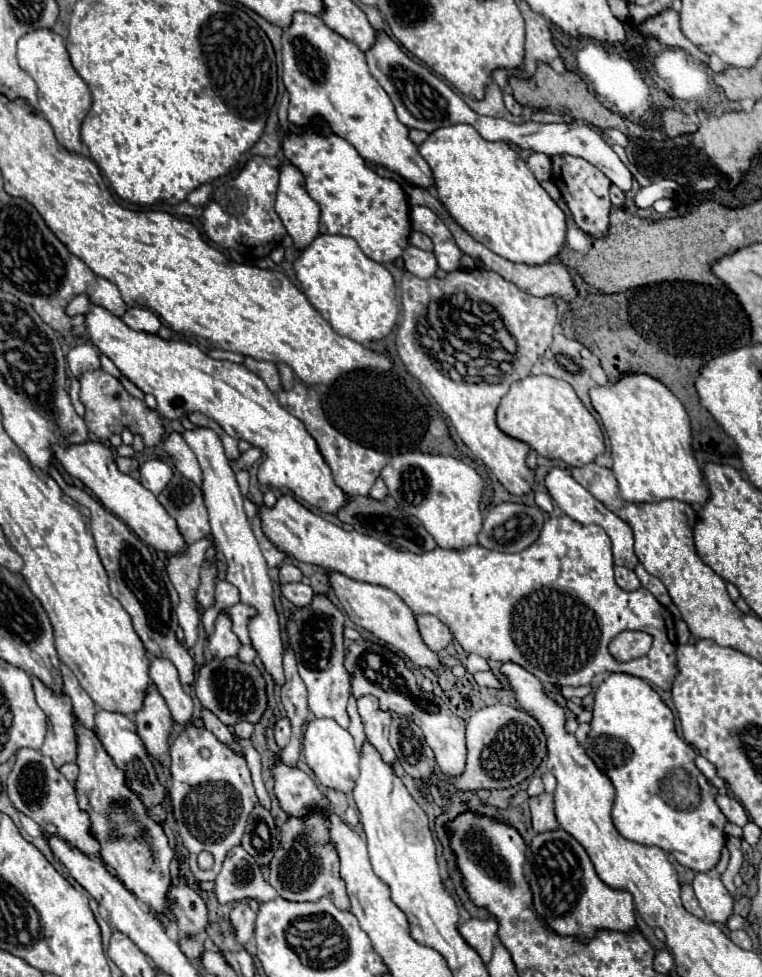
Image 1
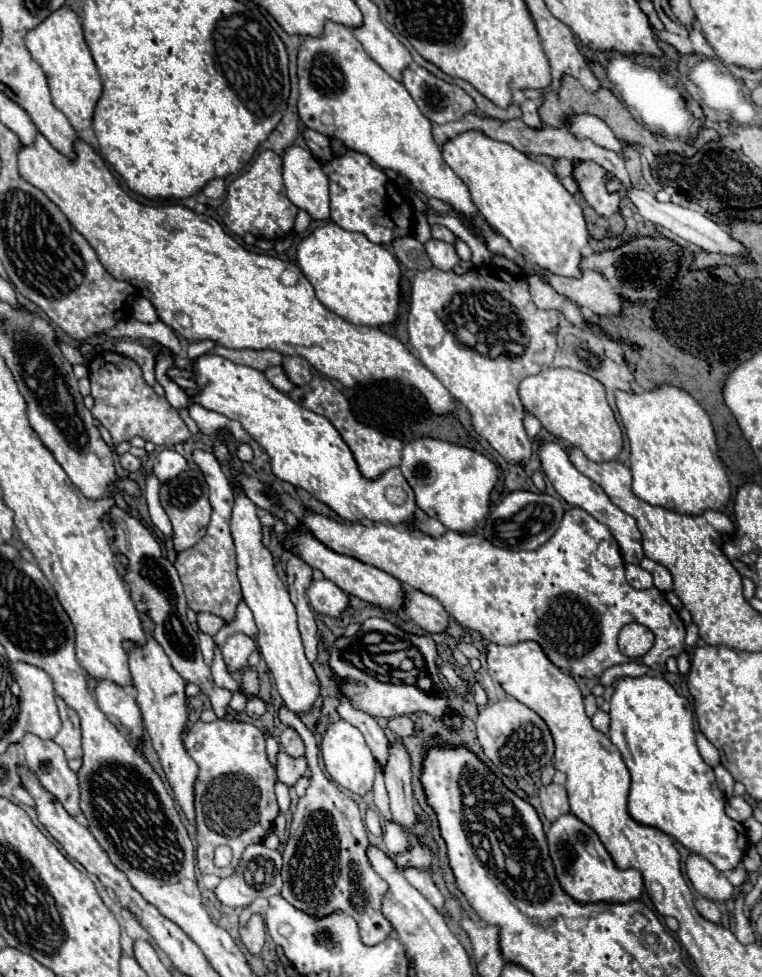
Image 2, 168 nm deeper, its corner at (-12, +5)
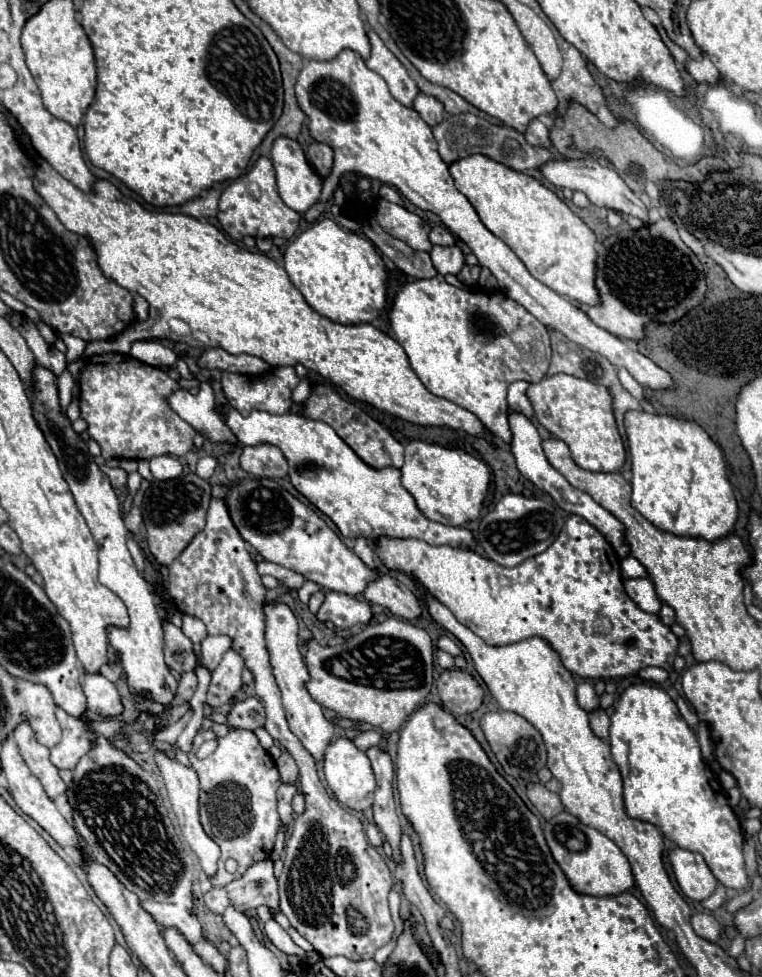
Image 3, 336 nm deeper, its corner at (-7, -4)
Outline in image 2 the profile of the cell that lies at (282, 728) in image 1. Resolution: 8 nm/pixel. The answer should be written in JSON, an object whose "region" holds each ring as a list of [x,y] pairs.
{"region":[[[284,728],[284,732],[280,734],[280,744],[282,744],[282,748],[284,748],[284,752],[288,754],[288,756],[294,756],[294,758],[298,758],[298,756],[304,756],[304,744],[302,744],[302,738],[298,736],[298,732],[294,730],[294,728]]]}

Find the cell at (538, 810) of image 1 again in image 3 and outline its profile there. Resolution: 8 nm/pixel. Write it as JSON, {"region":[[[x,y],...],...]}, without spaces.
{"region":[[[527,783],[527,797],[545,819],[551,819],[563,811],[563,803],[559,795],[545,789],[541,783]]]}

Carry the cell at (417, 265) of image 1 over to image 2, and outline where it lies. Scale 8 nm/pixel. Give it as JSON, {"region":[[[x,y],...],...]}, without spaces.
{"region":[[[428,240],[424,244],[424,248],[426,248],[432,264],[440,270],[452,270],[460,262],[452,244],[446,244],[446,242],[440,242],[440,240]]]}

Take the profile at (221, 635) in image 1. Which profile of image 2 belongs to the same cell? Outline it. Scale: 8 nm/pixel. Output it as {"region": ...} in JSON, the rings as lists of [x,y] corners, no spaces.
{"region":[[[234,634],[226,640],[226,644],[222,646],[222,654],[224,654],[224,662],[228,666],[228,670],[242,670],[248,666],[248,656],[252,654],[252,650],[256,650],[256,644],[250,636],[246,634]]]}

